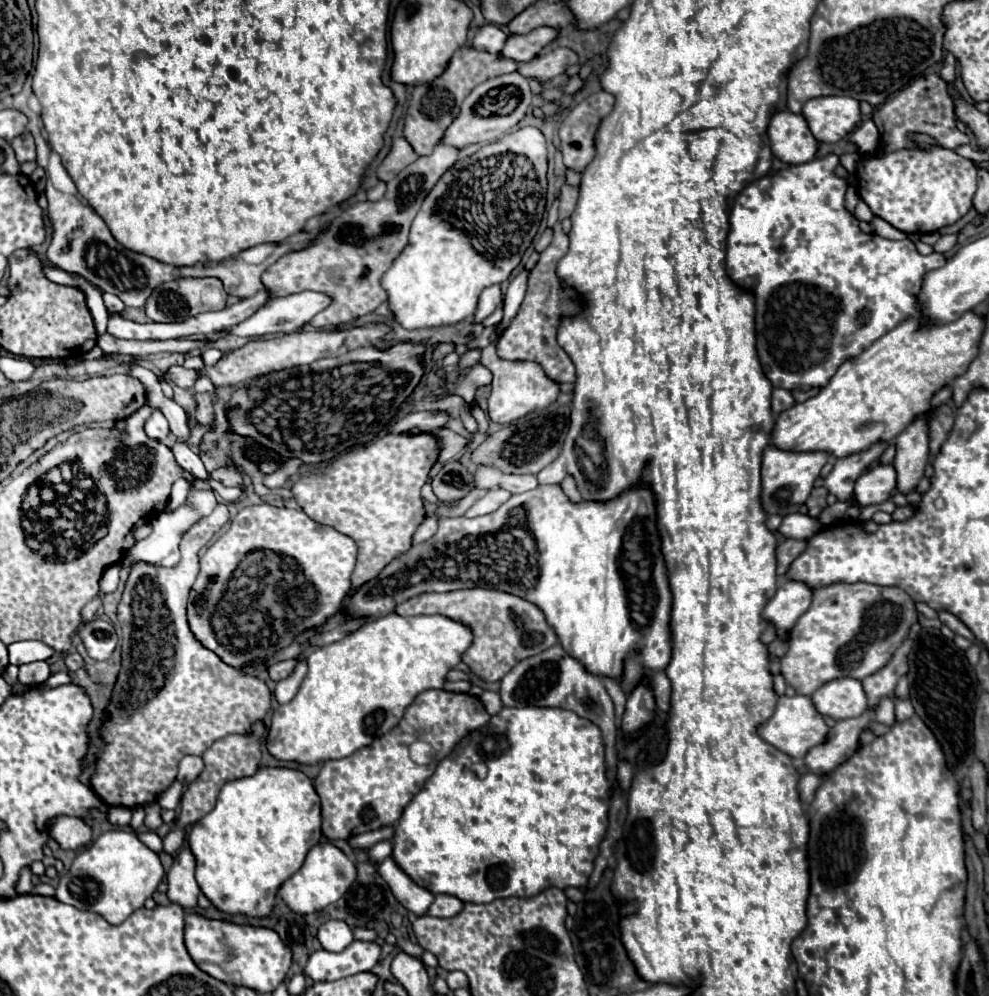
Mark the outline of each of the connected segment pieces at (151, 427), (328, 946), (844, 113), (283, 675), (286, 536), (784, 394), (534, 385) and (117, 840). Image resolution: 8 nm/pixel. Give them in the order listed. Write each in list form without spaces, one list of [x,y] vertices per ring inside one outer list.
[[[155,411],[151,413],[151,417],[145,421],[145,433],[151,437],[151,439],[165,439],[167,433],[169,433],[169,425],[167,425],[167,419]]]
[[[327,921],[319,927],[317,939],[321,941],[325,951],[339,953],[353,941],[353,931],[345,921]]]
[[[815,97],[803,105],[803,117],[819,143],[837,143],[859,125],[861,113],[851,97]]]
[[[287,659],[287,661],[279,661],[279,663],[271,665],[267,671],[269,671],[269,677],[277,683],[277,681],[287,679],[289,675],[293,675],[295,665],[297,665],[297,661],[295,661],[295,659]]]
[[[251,505],[237,513],[229,529],[199,559],[199,575],[191,589],[187,615],[195,637],[229,665],[241,667],[259,657],[275,655],[305,629],[323,625],[349,593],[357,545],[351,537],[317,525],[301,509]]]
[[[773,389],[773,401],[771,401],[771,409],[775,415],[791,409],[791,405],[795,405],[791,393],[787,389]]]
[[[498,340],[487,345],[481,353],[481,365],[485,365],[493,373],[491,395],[489,395],[489,417],[491,417],[491,421],[501,423],[501,425],[509,425],[509,423],[515,423],[517,419],[521,419],[533,411],[541,411],[541,409],[549,407],[551,403],[555,403],[559,393],[561,393],[559,383],[549,379],[539,363],[499,359],[496,352],[497,342]]]
[[[115,829],[103,833],[75,857],[71,869],[59,879],[55,899],[81,911],[97,913],[111,925],[121,925],[133,911],[143,907],[161,879],[163,867],[157,853],[145,847],[133,831]]]

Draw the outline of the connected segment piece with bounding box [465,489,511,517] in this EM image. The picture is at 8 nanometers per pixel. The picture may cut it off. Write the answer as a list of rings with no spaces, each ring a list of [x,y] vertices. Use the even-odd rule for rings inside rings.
[[[493,489],[485,497],[481,497],[465,515],[467,517],[481,517],[481,515],[495,513],[509,497],[511,497],[509,491],[505,491],[505,489]]]

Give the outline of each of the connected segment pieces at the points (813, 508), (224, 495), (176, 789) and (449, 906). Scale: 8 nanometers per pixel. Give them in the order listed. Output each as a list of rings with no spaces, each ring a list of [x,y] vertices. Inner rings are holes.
[[[815,487],[809,495],[809,499],[805,501],[805,505],[809,507],[809,517],[819,517],[819,513],[827,507],[827,495],[829,491],[825,487]]]
[[[207,479],[207,483],[211,485],[211,489],[215,489],[221,495],[221,499],[225,503],[237,503],[241,499],[241,495],[243,495],[243,489],[239,489],[239,487],[225,487],[225,485],[219,485],[213,479]]]
[[[175,780],[173,784],[159,796],[158,803],[161,808],[175,810],[181,800],[183,787],[179,781]]]
[[[435,895],[435,901],[431,903],[427,915],[453,917],[453,915],[457,915],[461,911],[461,907],[463,907],[463,901],[459,901],[453,895]]]

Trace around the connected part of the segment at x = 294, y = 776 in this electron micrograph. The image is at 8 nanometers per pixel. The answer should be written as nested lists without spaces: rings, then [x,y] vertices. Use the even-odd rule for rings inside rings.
[[[261,767],[255,775],[223,785],[215,809],[189,833],[203,895],[223,913],[265,919],[279,887],[299,871],[307,851],[321,839],[321,803],[313,781],[295,769]]]

